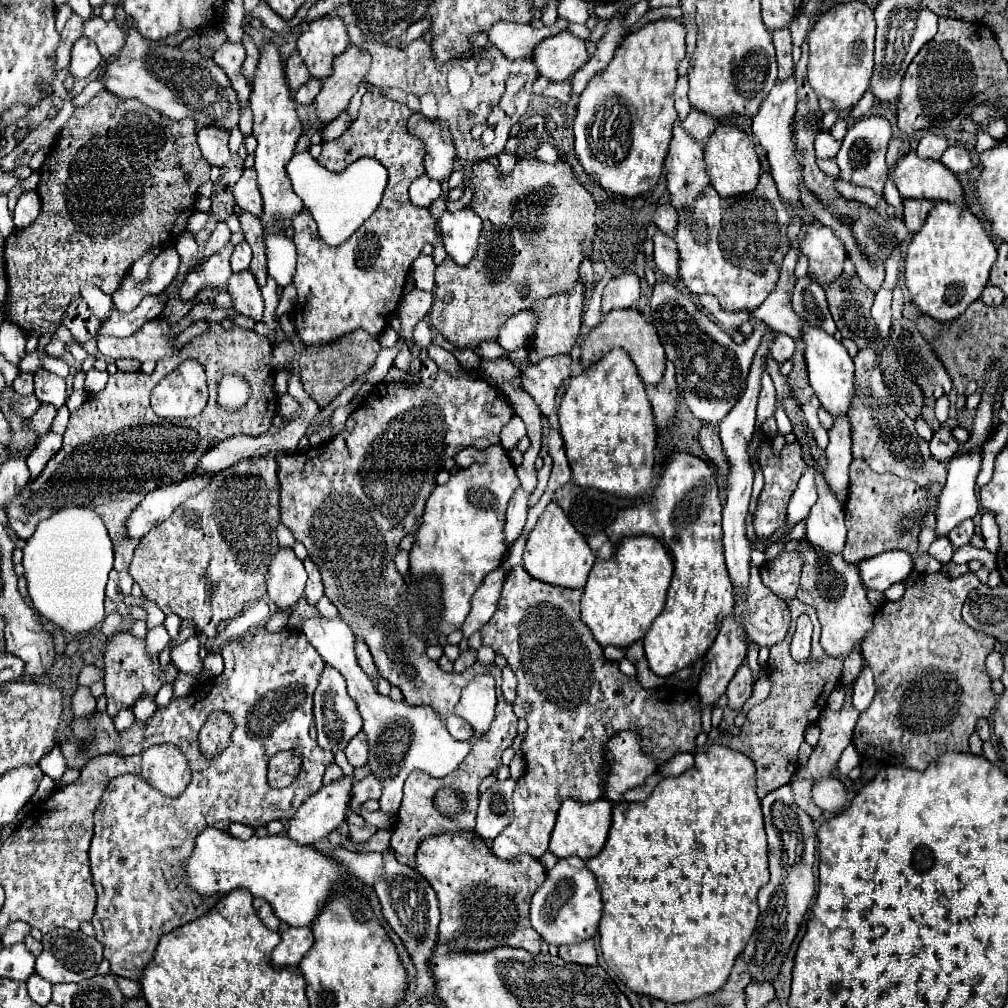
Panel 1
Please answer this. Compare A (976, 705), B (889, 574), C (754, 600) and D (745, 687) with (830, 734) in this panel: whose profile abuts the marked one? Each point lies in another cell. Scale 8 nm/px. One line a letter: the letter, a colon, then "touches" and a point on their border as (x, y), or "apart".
A: touches (854, 727)
B: apart
C: apart
D: apart

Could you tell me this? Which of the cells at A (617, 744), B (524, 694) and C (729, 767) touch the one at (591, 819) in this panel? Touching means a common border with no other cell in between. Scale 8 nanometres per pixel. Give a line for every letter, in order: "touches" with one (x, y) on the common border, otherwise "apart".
A: touches (609, 799)
B: touches (559, 808)
C: touches (607, 834)

